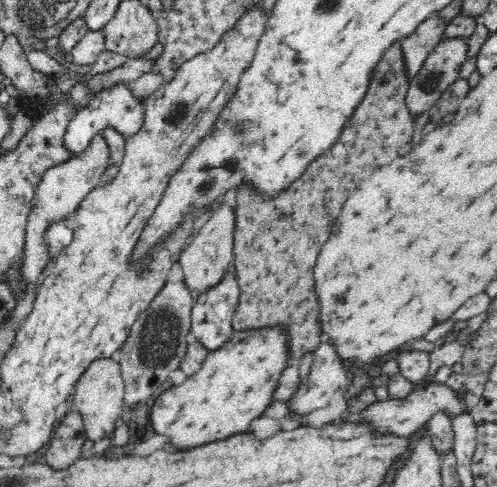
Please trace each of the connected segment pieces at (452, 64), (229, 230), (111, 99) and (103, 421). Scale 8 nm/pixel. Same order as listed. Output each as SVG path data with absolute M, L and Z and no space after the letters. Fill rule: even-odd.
M450 37L442 39L430 52L427 60L424 62L418 74L410 81L410 87L406 96L406 107L410 109L411 114L422 115L422 112L430 110L431 106L441 98L444 93L458 78L462 64L468 58L468 43L462 37Z
M224 202L220 204L212 214L208 214L205 221L200 223L194 231L187 245L180 253L179 263L181 264L184 281L194 296L201 295L206 289L218 284L222 277L228 272L229 264L234 260L234 230L236 216L234 208Z
M120 82L120 84L104 88L104 90L100 90L91 96L88 104L73 117L66 129L66 134L64 134L64 145L66 145L68 151L74 153L72 157L79 157L85 151L93 136L96 136L108 126L111 126L126 138L134 136L142 128L145 120L144 104L134 97L132 91L132 83Z
M110 357L92 361L90 366L79 376L72 393L75 411L82 413L86 438L95 442L101 438L113 436L114 423L121 418L124 395L125 386L119 363Z

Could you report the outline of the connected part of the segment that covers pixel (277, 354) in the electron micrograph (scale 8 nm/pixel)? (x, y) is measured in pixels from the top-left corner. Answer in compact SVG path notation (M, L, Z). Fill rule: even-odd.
M283 326L236 331L228 342L220 348L209 351L206 360L196 374L190 375L180 385L167 387L159 391L156 402L150 410L152 428L168 436L172 444L180 448L194 448L214 440L228 438L232 434L246 432L250 422L266 412L270 402L274 402L274 390L290 360L288 351L288 331Z

